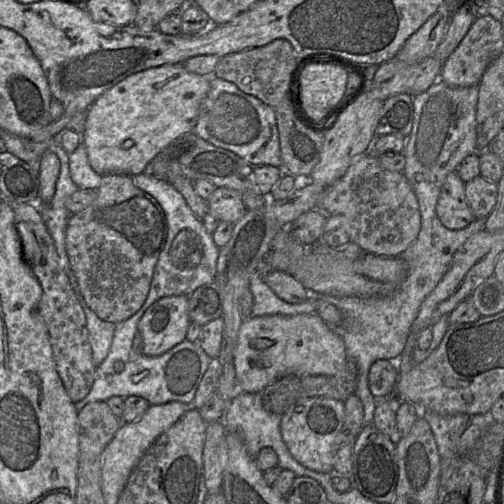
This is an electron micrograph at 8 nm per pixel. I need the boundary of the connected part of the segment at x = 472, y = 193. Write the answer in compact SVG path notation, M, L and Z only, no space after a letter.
M477 176L465 183L465 195L475 219L487 218L497 203L498 184Z

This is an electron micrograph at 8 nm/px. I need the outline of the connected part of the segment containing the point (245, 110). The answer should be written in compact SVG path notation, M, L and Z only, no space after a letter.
M214 72L191 133L216 147L235 153L253 167L271 165L283 168L274 108L244 93L235 84L214 76Z

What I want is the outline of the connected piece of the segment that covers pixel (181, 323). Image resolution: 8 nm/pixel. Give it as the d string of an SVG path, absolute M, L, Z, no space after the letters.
M166 296L154 302L138 322L142 353L149 357L163 355L186 339L190 319L188 296Z

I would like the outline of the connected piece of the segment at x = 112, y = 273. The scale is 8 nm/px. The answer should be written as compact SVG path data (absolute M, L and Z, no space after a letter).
M126 174L102 176L94 201L84 210L69 216L65 229L69 265L87 306L101 320L117 324L143 306L167 238L168 223L163 208L153 196L135 186L132 177Z

